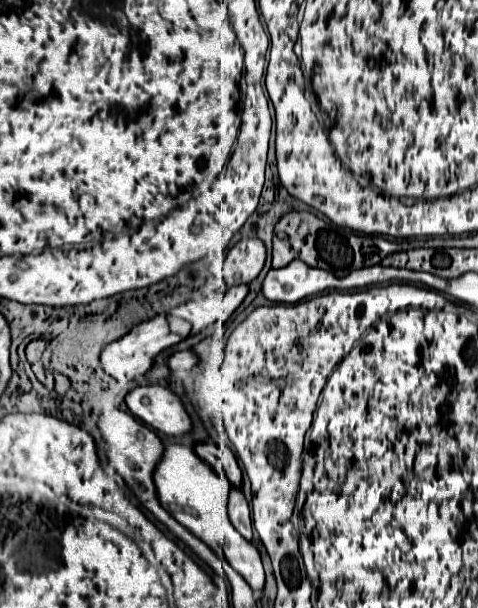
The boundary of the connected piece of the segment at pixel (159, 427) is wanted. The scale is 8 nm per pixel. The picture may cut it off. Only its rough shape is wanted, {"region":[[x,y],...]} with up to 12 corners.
{"region":[[161,385],[127,393],[129,411],[151,429],[191,429],[177,395]]}

